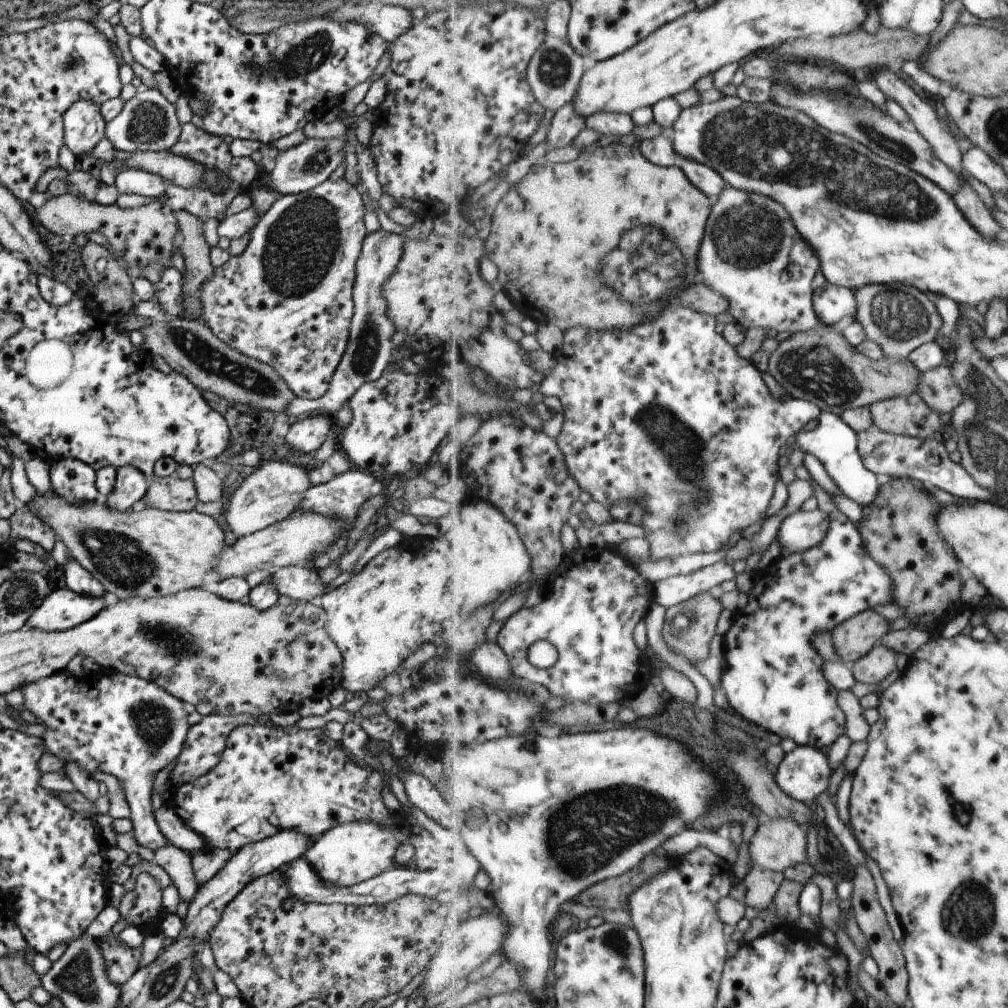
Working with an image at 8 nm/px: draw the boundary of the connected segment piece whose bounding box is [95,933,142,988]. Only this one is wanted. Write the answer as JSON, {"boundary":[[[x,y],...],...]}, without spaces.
{"boundary":[[[111,933],[100,939],[95,938],[95,940],[103,957],[105,976],[111,985],[117,985],[120,988],[140,966],[141,945],[127,946],[119,937]]]}

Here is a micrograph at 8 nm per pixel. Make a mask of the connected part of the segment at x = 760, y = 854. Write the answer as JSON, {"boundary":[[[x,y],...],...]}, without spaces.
{"boundary":[[[763,818],[750,842],[751,860],[762,869],[780,872],[809,860],[806,828],[791,819]]]}

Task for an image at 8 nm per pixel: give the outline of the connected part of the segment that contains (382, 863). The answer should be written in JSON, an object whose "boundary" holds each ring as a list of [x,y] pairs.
{"boundary":[[[363,821],[343,823],[311,841],[302,857],[322,881],[333,885],[349,886],[387,870],[394,862],[395,848],[407,839],[409,834],[407,826],[386,827]]]}

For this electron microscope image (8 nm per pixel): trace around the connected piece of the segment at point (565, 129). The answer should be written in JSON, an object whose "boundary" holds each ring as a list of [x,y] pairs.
{"boundary":[[[573,101],[562,106],[551,119],[551,128],[547,132],[548,149],[571,145],[587,126],[587,119],[576,109]]]}

